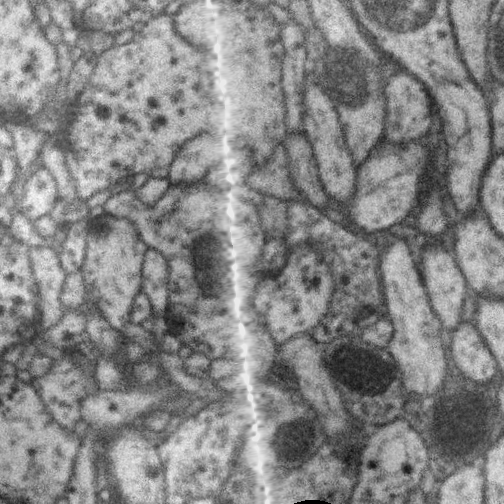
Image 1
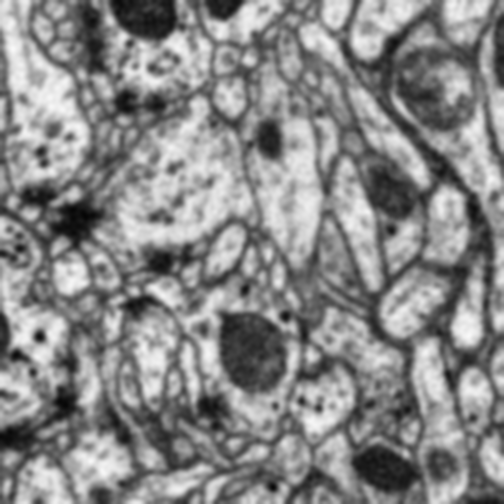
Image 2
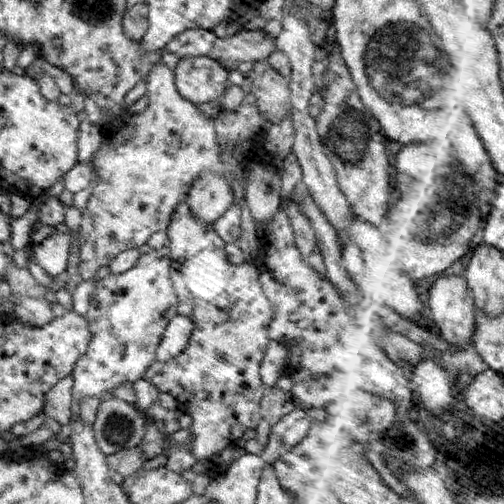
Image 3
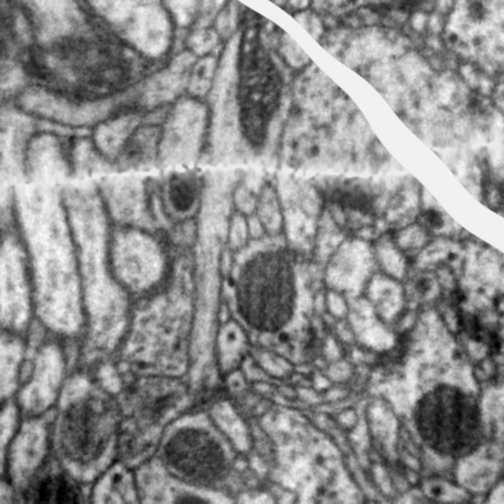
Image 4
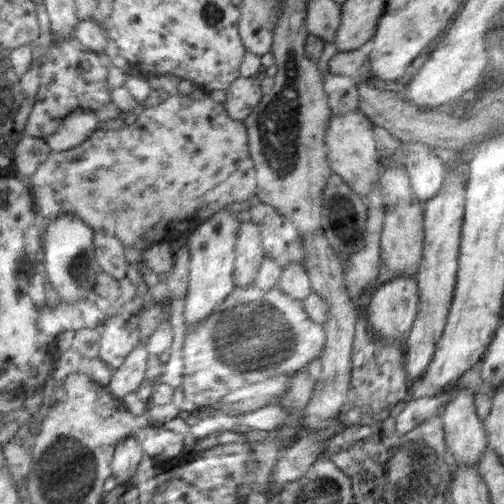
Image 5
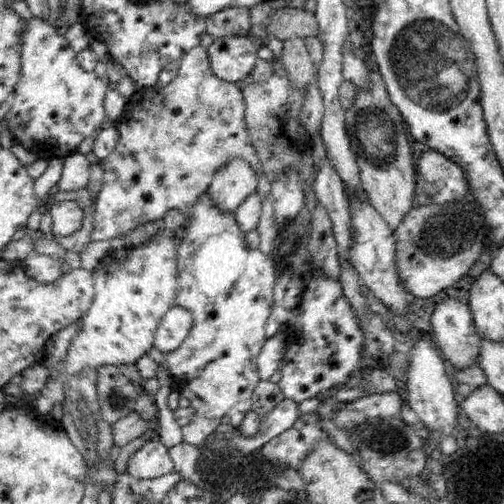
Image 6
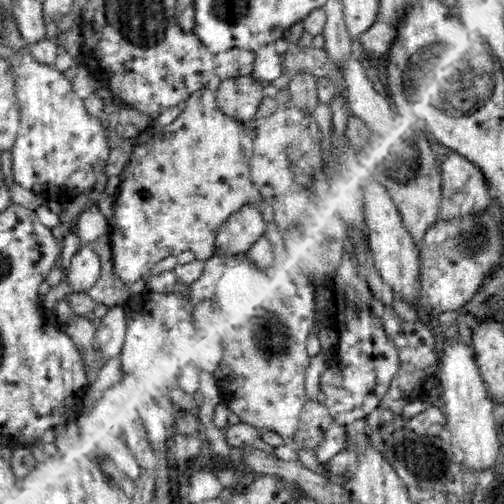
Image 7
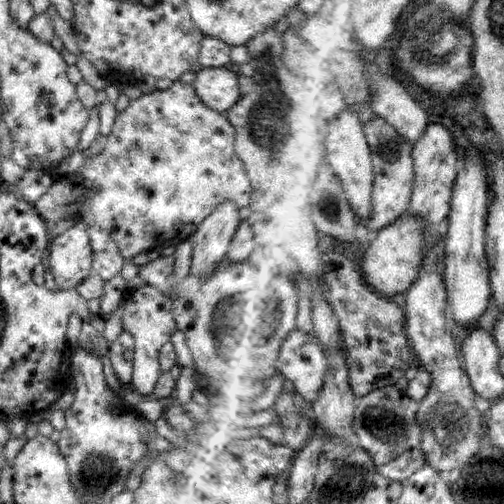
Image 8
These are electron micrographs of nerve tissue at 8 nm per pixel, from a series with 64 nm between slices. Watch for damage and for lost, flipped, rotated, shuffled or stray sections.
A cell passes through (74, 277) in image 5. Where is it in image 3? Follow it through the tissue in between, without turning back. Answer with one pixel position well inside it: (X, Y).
(53, 253)

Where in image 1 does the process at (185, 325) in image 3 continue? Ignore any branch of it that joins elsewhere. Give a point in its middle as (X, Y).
(156, 276)

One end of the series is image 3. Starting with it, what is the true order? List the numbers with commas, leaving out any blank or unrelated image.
3, 6, 7, 1, 2, 8, 4, 5

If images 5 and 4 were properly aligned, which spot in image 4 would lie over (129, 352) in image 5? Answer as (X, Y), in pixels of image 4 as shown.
(366, 304)

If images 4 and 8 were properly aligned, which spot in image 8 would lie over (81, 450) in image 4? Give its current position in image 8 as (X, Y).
(453, 443)

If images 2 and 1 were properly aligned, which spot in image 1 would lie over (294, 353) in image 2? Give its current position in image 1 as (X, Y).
(257, 253)

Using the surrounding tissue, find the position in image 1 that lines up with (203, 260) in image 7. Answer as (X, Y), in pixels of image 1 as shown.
(161, 181)

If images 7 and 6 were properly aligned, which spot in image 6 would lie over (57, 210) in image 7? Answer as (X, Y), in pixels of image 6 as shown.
(45, 164)

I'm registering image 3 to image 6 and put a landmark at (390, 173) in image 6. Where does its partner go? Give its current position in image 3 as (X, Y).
(365, 174)

